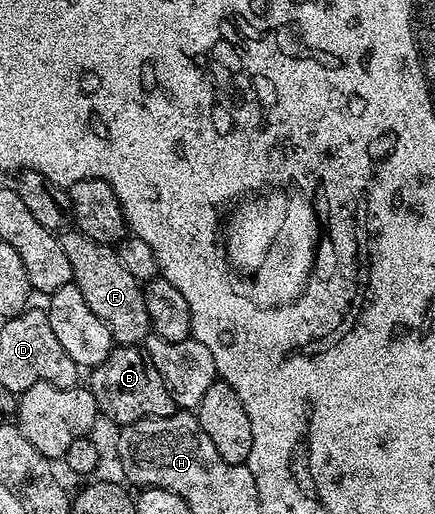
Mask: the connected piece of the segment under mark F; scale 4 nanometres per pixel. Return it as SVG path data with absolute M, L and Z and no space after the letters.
M77 228L61 231L60 241L64 248L64 256L68 256L68 264L72 264L72 281L78 285L84 300L88 300L88 308L104 320L115 343L120 346L137 346L151 337L152 331L148 320L148 308L144 304L143 283L137 282L120 264L120 256L113 245L97 242Z

